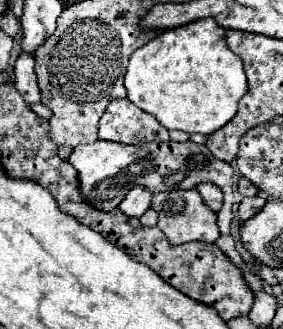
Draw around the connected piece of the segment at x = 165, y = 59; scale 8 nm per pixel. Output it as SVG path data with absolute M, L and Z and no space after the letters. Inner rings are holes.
M212 18L164 30L140 46L130 56L124 86L128 98L152 114L166 130L200 132L206 136L234 118L238 100L248 92L242 62L226 46L226 30Z

